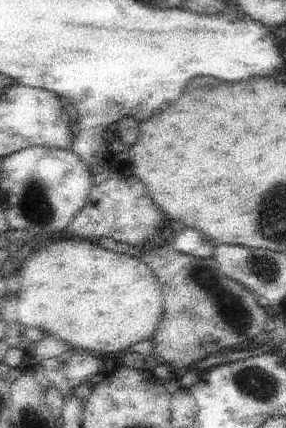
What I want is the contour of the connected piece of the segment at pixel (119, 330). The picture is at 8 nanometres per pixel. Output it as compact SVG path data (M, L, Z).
M62 238L62 240L54 240L48 245L44 246L36 252L25 252L17 257L19 269L17 270L20 275L20 289L16 292L18 302L16 302L16 312L20 324L26 328L37 328L43 333L53 334L58 336L60 340L64 340L66 344L72 345L74 350L87 351L91 354L103 354L106 356L113 356L120 350L126 350L133 344L138 344L146 338L151 339L155 335L156 328L160 326L160 320L164 314L164 295L159 280L156 278L154 271L145 263L141 258L132 257L126 253L107 250L106 247L101 246L100 243L94 240L82 240L80 238Z

